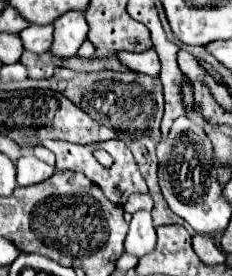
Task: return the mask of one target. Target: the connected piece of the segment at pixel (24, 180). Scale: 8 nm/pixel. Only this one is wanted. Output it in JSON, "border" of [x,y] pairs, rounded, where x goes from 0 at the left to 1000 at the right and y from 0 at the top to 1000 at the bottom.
{"border":[[[103,558],[69,587],[78,616],[78,674],[138,674],[164,667],[233,630],[233,601],[207,601],[198,587],[164,580],[147,558]]]}

